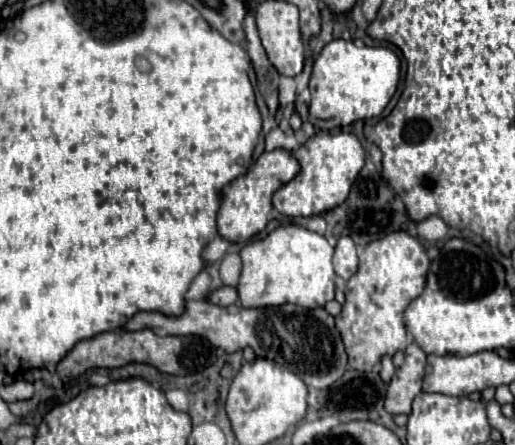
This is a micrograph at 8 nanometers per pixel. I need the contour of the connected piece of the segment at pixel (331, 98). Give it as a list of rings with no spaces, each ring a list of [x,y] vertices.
[[[344,39],[330,41],[330,43],[322,49],[322,53],[314,59],[312,77],[310,77],[310,93],[312,93],[312,101],[310,101],[310,121],[312,121],[314,125],[316,125],[316,123],[326,123],[326,125],[330,125],[330,127],[326,127],[326,129],[332,129],[332,127],[346,127],[346,125],[350,125],[350,123],[354,123],[354,121],[358,121],[358,119],[376,117],[376,115],[380,115],[380,113],[384,111],[384,107],[386,107],[388,101],[392,99],[392,95],[394,95],[394,91],[396,91],[396,87],[398,87],[398,79],[400,79],[400,61],[398,61],[398,57],[396,57],[390,49],[386,49],[386,47],[356,47],[352,41],[344,41]]]

